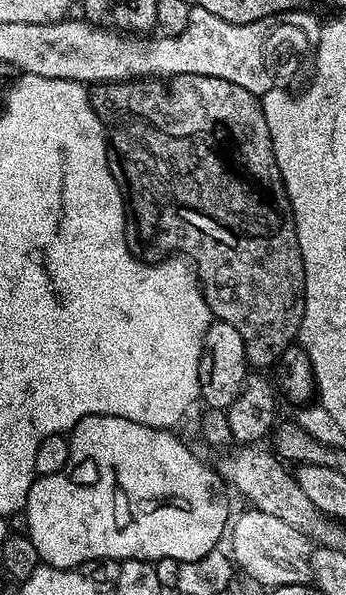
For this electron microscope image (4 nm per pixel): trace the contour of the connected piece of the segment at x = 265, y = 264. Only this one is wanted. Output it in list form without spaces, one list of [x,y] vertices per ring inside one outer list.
[[[183,74],[172,77],[168,82],[148,78],[126,80],[124,83],[98,83],[90,91],[89,101],[105,128],[105,139],[109,145],[109,169],[125,200],[125,237],[133,255],[146,262],[156,262],[170,254],[188,258],[196,271],[210,313],[217,320],[227,322],[227,326],[235,326],[235,330],[239,330],[250,365],[257,370],[269,370],[265,368],[272,364],[274,367],[281,355],[298,339],[301,331],[305,305],[305,271],[297,241],[297,227],[293,221],[293,208],[289,204],[289,195],[277,165],[271,130],[267,126],[259,97],[243,90],[243,86],[235,86],[235,82],[199,74]]]

